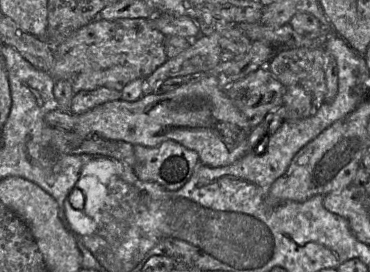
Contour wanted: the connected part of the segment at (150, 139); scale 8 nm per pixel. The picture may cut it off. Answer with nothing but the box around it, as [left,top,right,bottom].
[73,73,250,167]

